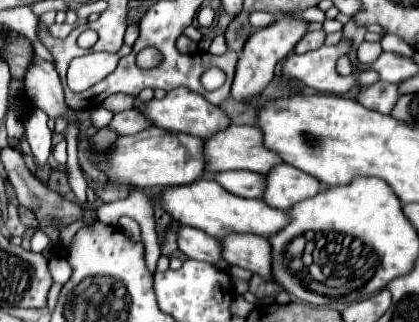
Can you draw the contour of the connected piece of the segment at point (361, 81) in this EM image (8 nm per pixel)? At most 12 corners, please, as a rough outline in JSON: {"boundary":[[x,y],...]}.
{"boundary":[[349,41],[291,53],[281,75],[319,93],[341,95],[375,83],[377,73],[337,75]]}

